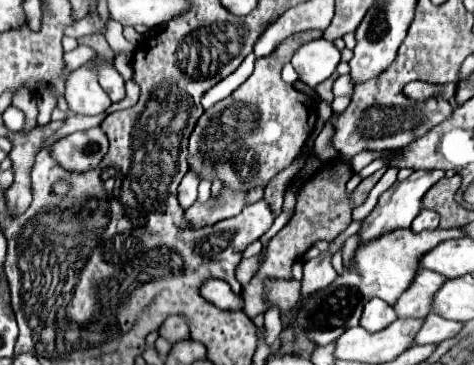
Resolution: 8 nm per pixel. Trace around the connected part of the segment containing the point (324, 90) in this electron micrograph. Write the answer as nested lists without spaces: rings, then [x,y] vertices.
[[[337,72],[329,78],[329,80],[325,80],[325,82],[321,82],[317,88],[315,88],[315,92],[317,92],[317,96],[321,98],[321,100],[325,100],[325,102],[331,102],[333,100],[333,92],[331,92],[331,86],[333,86],[333,82],[337,80]]]

